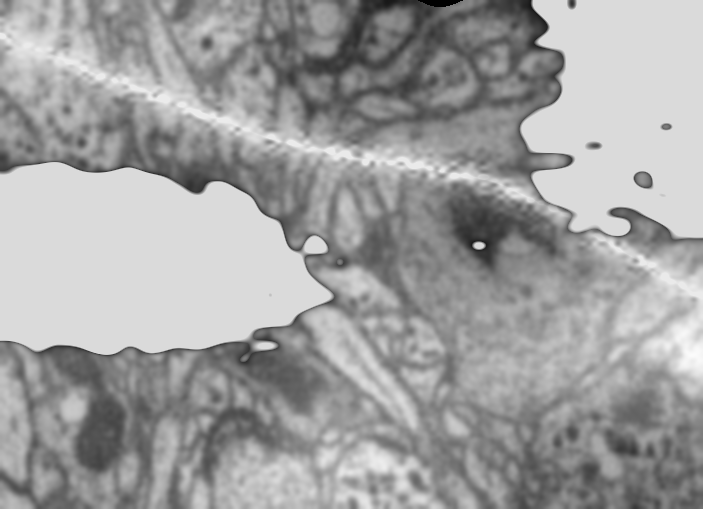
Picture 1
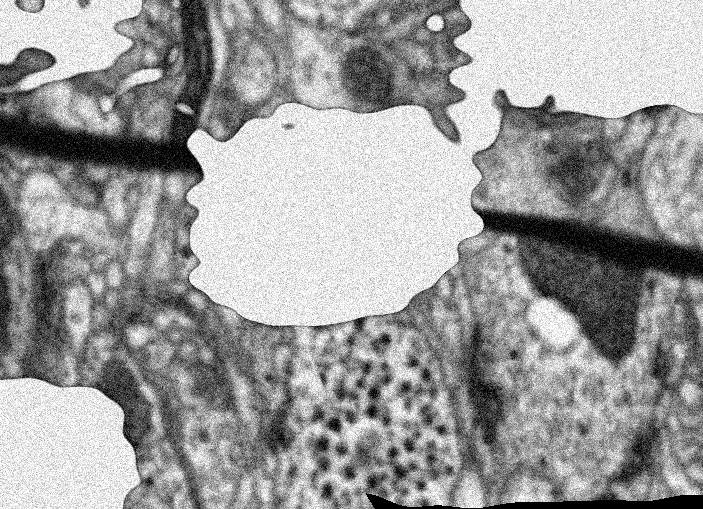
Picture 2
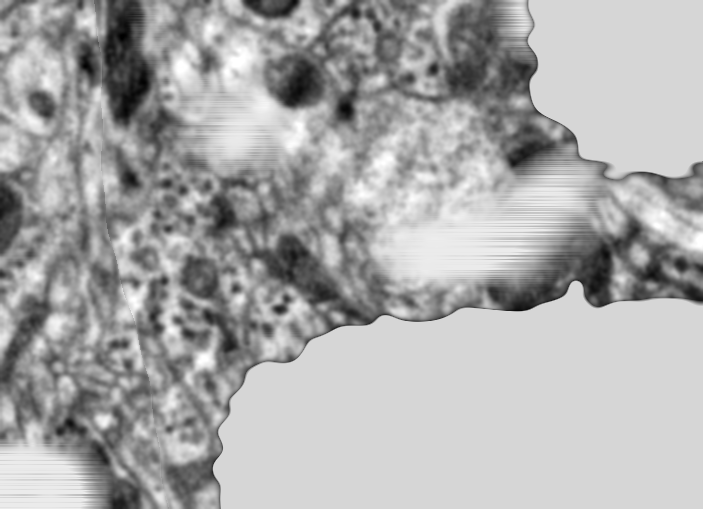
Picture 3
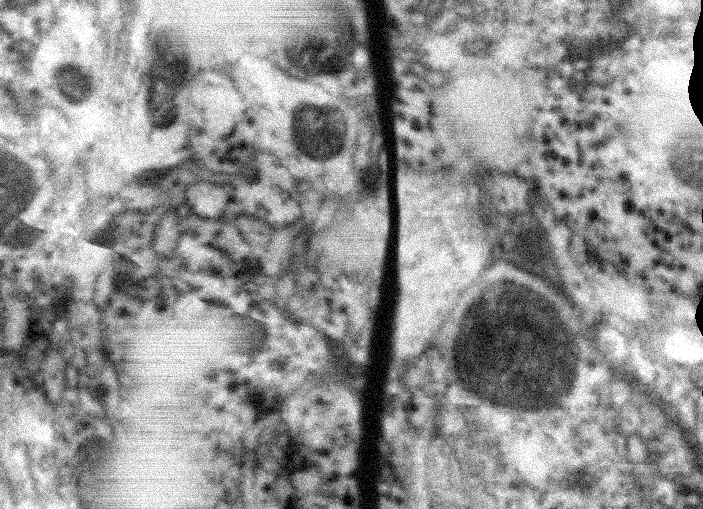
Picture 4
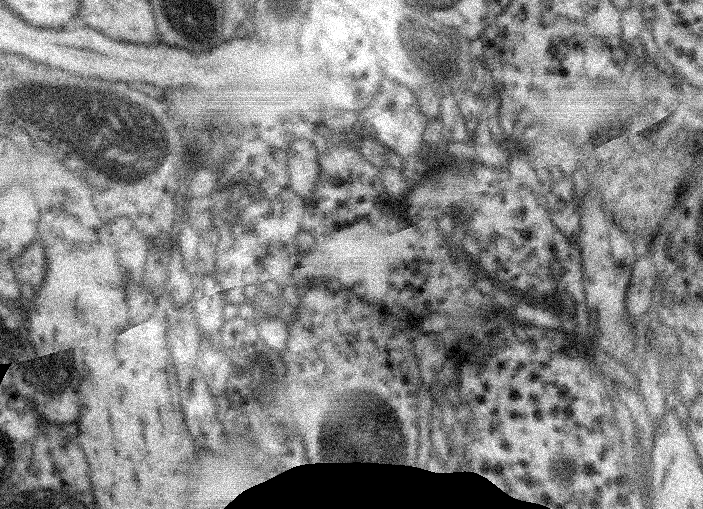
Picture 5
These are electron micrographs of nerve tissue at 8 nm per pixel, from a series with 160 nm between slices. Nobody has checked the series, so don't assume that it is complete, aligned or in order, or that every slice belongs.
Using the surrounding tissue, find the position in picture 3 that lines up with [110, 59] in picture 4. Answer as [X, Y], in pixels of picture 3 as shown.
[74, 76]

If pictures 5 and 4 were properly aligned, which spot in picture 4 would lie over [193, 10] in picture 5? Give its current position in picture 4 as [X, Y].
[76, 59]

